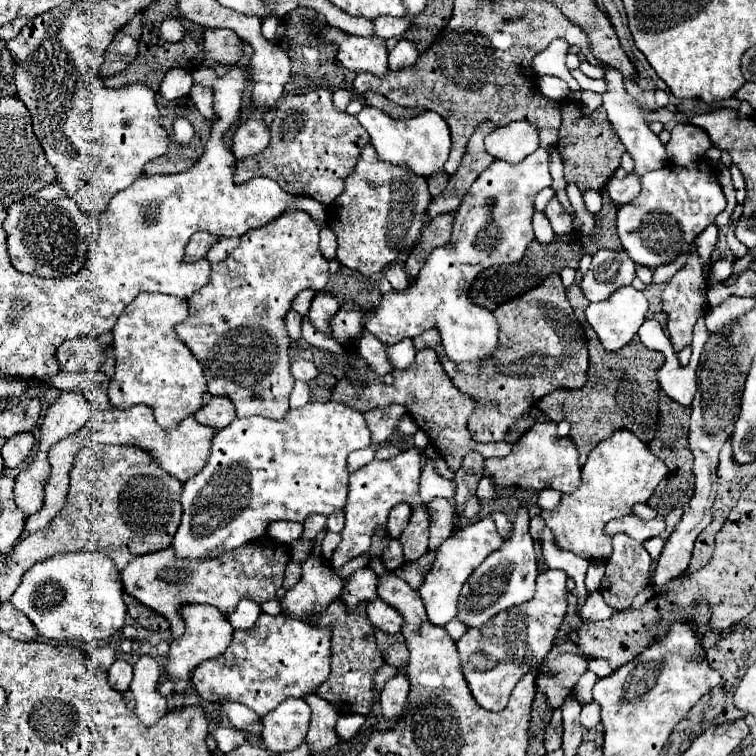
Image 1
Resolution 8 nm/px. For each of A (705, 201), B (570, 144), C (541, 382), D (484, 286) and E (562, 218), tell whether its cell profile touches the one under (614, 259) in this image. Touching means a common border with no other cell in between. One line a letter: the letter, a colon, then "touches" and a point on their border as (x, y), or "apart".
A: touches (629, 256)
B: apart
C: apart
D: touches (606, 248)
E: apart

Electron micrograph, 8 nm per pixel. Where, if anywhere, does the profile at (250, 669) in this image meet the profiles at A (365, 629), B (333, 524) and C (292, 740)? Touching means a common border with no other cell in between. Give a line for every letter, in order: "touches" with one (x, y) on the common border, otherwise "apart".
A: touches (330, 650)
B: apart
C: touches (281, 702)

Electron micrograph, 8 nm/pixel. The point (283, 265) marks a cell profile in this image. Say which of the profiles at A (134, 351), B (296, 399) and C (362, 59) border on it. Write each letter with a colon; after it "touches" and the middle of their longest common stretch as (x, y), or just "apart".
A: touches (188, 347)
B: touches (289, 395)
C: apart

